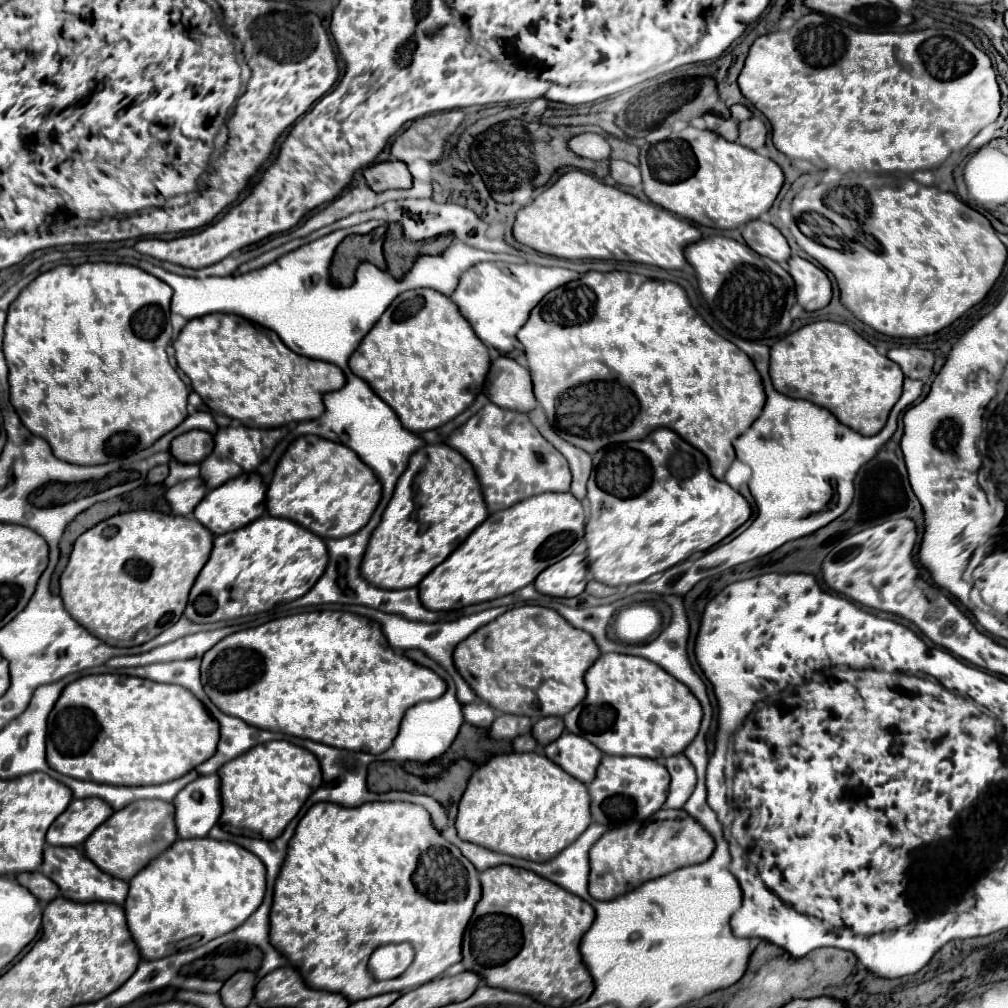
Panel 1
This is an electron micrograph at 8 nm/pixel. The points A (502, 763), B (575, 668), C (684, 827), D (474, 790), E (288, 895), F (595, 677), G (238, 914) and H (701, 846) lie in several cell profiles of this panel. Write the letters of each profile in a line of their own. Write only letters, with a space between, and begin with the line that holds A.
A D
B
C H
E
F
G

